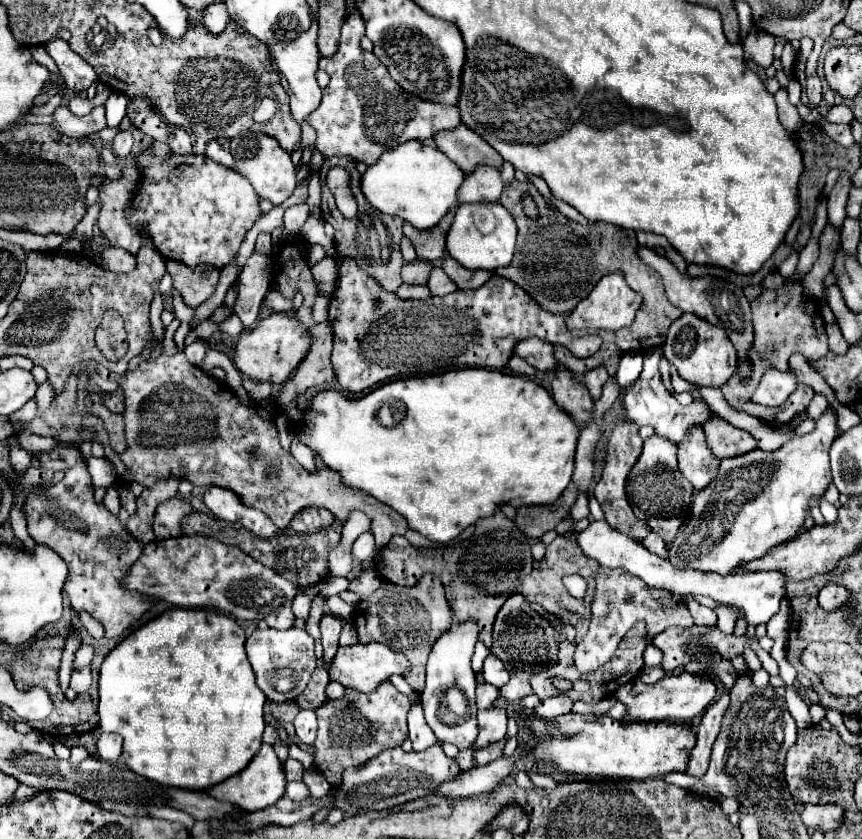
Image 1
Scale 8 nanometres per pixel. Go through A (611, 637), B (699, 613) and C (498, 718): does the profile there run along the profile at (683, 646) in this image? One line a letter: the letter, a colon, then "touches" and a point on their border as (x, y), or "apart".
A: touches (680, 626)
B: touches (705, 626)
C: apart

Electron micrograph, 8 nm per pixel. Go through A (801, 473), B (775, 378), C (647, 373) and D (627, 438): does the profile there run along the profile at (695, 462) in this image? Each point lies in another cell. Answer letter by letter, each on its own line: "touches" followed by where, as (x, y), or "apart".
A: touches (711, 479)
B: apart
C: touches (686, 432)
D: apart

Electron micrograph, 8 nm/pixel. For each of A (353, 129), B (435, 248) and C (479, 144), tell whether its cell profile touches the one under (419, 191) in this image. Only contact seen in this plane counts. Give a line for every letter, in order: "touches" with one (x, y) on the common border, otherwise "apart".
A: touches (394, 147)
B: touches (432, 226)
C: touches (451, 160)

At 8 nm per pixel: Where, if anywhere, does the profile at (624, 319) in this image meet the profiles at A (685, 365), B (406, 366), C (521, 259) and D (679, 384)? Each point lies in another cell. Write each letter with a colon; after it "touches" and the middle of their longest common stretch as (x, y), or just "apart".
A: apart
B: touches (566, 324)
C: touches (628, 285)
D: apart

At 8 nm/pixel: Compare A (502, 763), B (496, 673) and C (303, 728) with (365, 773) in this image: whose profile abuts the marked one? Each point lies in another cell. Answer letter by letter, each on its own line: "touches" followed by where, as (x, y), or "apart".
A: touches (446, 781)
B: apart
C: apart

